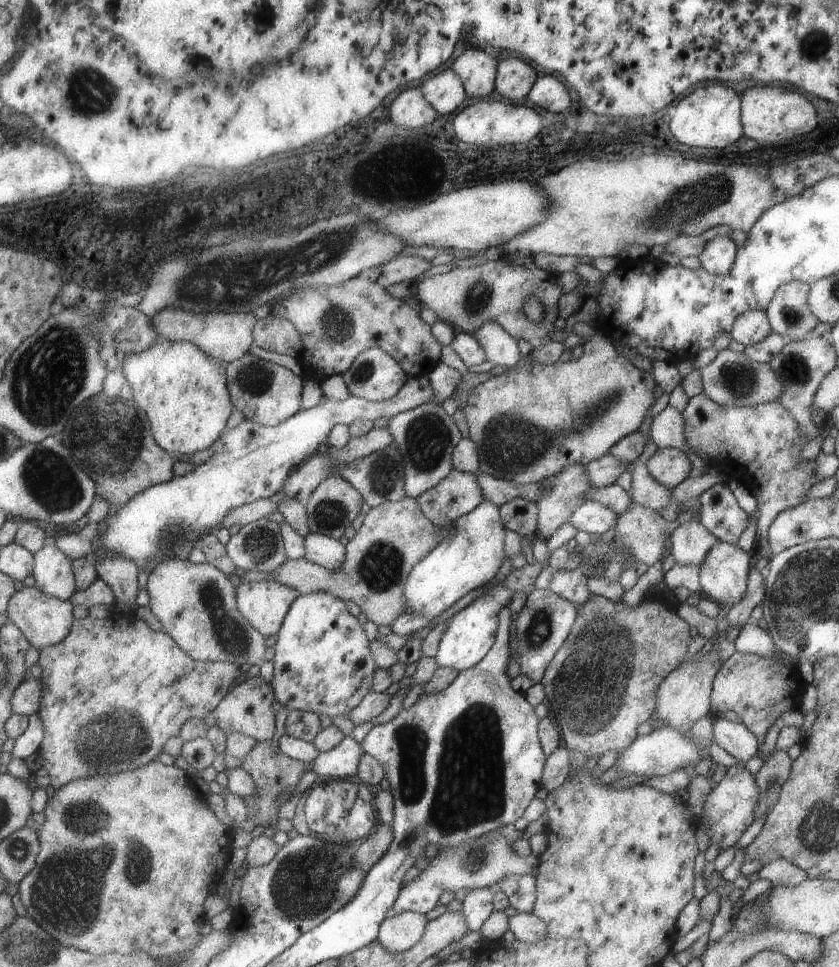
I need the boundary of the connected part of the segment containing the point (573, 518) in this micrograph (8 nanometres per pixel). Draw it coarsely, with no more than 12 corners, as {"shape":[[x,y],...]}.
{"shape":[[584,501],[565,522],[577,531],[602,535],[615,527],[609,506]]}

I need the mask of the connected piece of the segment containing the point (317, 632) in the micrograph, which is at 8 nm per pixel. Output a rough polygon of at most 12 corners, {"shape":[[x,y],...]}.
{"shape":[[302,594],[273,656],[288,710],[348,716],[373,691],[345,600]]}

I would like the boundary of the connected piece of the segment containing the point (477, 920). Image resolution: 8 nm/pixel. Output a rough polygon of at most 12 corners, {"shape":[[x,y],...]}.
{"shape":[[495,888],[469,890],[461,904],[467,930],[479,932],[494,911]]}

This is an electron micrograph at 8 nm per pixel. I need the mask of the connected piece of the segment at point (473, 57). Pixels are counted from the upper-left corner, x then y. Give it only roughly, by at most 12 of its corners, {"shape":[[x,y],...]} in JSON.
{"shape":[[469,48],[451,70],[462,79],[467,96],[494,91],[497,62]]}

